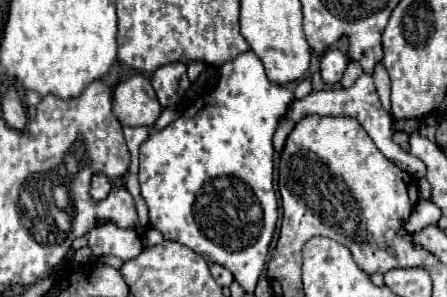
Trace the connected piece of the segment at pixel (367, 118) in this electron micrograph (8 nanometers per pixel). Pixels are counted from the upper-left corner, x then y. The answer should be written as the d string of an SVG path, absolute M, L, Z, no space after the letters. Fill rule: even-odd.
M363 73L363 75L355 81L355 85L349 87L349 89L311 91L311 93L305 95L303 99L297 99L295 103L291 103L291 107L289 107L289 111L287 111L287 119L295 121L295 123L301 121L303 117L309 117L309 115L321 115L321 117L351 117L351 119L359 121L361 127L369 133L369 137L375 141L375 145L381 149L381 153L383 153L389 161L393 161L399 169L407 171L407 173L413 175L415 179L425 177L425 173L427 173L425 163L423 163L419 157L411 155L409 151L403 151L399 145L395 145L395 143L391 141L391 135L393 135L391 123L393 123L393 119L391 119L391 115L383 109L383 105L381 105L381 101L379 101L379 95L377 95L377 91L375 91L375 83L373 83L371 73Z

